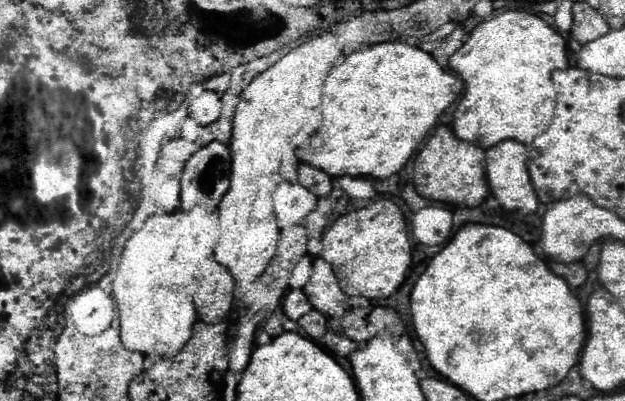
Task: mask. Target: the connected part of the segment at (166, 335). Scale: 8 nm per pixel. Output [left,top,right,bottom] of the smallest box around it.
[112,204,218,356]

